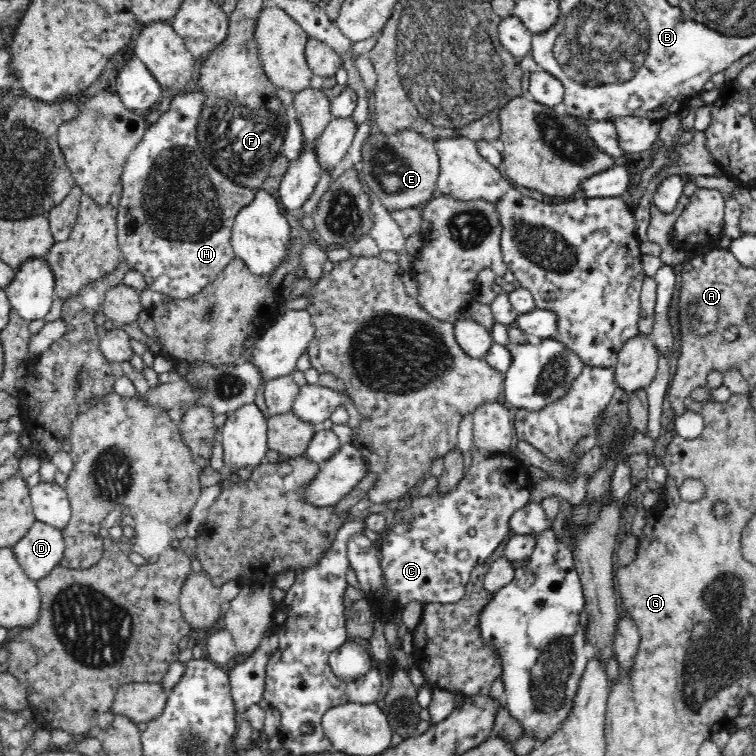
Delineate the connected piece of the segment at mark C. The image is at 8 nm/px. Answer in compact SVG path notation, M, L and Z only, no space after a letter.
M472 451L473 464L454 488L446 492L433 489L430 494L421 494L421 486L415 486L406 493L410 518L392 526L390 532L379 539L380 569L382 569L381 590L384 598L368 598L369 605L376 613L383 614L385 623L395 612L403 611L410 602L450 604L464 598L467 584L474 567L484 565L486 560L500 547L508 534L507 520L513 512L527 506L533 488L527 476L526 466L508 454L482 456Z

